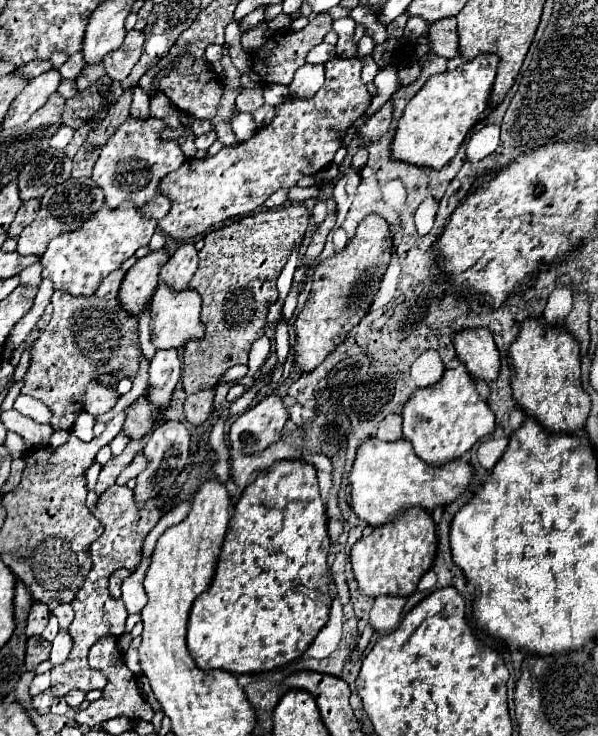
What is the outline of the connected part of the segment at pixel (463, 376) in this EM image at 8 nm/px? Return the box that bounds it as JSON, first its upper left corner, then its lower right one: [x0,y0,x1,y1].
[403,364,495,466]

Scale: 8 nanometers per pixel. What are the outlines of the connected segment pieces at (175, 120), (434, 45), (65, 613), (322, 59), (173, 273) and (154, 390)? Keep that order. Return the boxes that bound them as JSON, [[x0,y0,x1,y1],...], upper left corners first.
[[149,92,185,132],[429,18,459,58],[53,604,73,630],[307,42,335,64],[161,242,197,290],[149,348,181,410]]

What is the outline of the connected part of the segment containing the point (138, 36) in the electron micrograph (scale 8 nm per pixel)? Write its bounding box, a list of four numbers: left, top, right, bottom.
[103,30,145,82]

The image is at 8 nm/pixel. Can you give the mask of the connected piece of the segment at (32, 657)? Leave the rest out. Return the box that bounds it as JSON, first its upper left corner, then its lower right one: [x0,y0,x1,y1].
[25,636,51,670]

